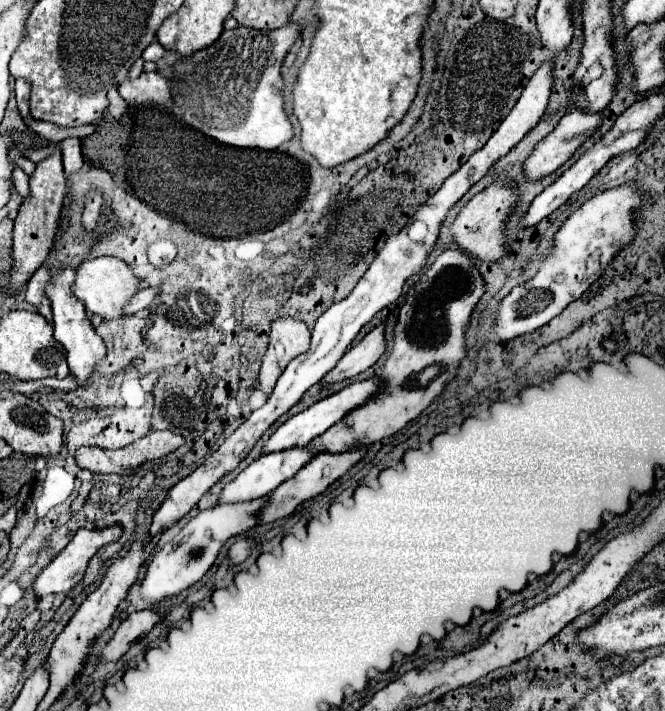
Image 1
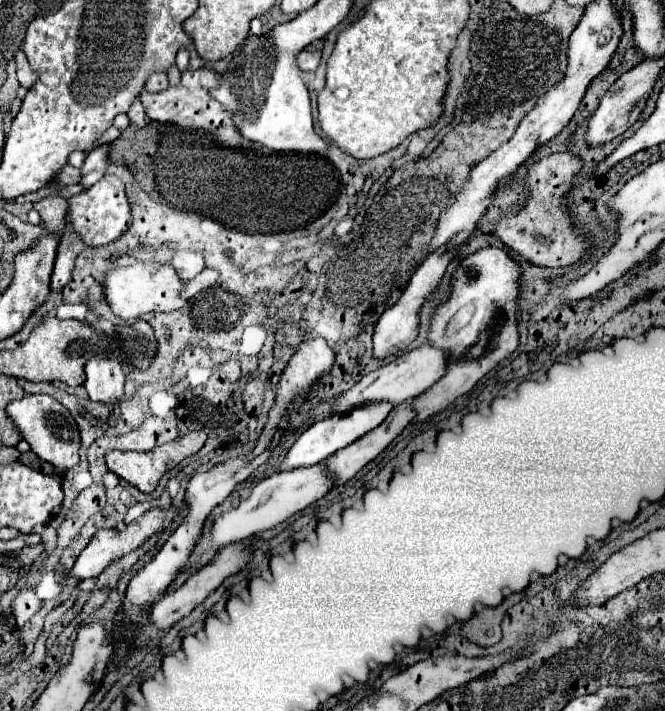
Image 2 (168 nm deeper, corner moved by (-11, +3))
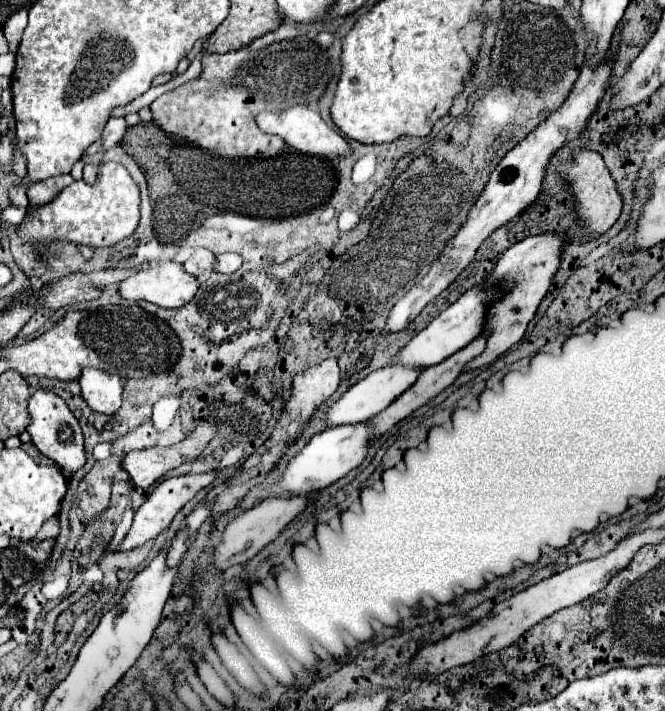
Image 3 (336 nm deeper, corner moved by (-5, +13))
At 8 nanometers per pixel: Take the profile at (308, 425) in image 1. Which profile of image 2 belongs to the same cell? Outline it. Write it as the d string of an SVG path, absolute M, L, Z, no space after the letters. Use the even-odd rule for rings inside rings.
M423 343L421 347L399 355L393 363L389 363L389 365L385 365L385 367L369 373L369 375L365 375L355 387L351 387L347 393L343 393L337 399L337 403L331 409L331 413L345 413L345 411L351 411L353 407L357 407L361 403L367 403L367 401L369 403L391 401L393 405L399 405L405 399L417 397L423 391L427 391L429 387L433 387L443 377L445 367L447 367L447 357L449 357L447 351L441 351L437 347L431 347L429 343Z

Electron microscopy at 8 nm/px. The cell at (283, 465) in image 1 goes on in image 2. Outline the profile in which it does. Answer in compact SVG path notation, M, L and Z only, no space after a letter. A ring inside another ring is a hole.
M383 401L383 405L363 405L363 409L355 409L355 413L347 413L347 417L343 417L343 413L339 413L339 417L327 417L327 419L313 423L309 429L305 429L301 433L301 437L289 449L279 471L307 467L307 465L315 465L315 463L325 461L327 457L331 457L339 449L351 445L353 441L357 441L359 437L363 437L365 433L369 433L371 429L381 425L385 421L385 417L391 413L391 409L393 409L393 405L387 405L387 401Z

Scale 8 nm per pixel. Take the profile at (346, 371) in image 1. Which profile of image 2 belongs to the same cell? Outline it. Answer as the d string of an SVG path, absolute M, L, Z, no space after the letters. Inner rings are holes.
M459 245L455 249L449 249L447 253L431 253L431 257L427 257L421 267L415 271L415 275L411 277L405 293L401 295L399 303L393 305L391 309L387 309L379 323L375 325L375 333L373 333L373 355L377 359L383 359L383 357L389 357L389 355L399 355L403 349L407 349L415 339L417 339L417 333L419 333L419 315L421 315L421 307L423 303L433 295L433 291L439 287L443 275L445 275L445 269L447 265L451 263L451 259L457 255L459 251Z

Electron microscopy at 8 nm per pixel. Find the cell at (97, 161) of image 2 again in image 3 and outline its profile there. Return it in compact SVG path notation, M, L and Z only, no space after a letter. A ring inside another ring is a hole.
M111 117L105 125L105 129L103 129L103 135L101 135L101 151L105 153L111 147L115 147L123 139L125 129L127 129L127 123L125 123L123 117L119 117L119 119Z

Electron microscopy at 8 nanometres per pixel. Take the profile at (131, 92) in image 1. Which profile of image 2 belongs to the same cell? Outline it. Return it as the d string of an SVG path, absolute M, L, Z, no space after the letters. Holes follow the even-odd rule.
M201 67L197 71L183 73L179 87L169 87L169 89L165 89L161 93L143 91L139 99L141 99L141 103L143 103L145 111L147 111L147 117L151 121L173 123L173 125L179 125L183 129L193 129L193 131L205 131L207 135L215 137L221 145L231 147L231 149L257 149L255 143L249 143L239 133L239 129L235 129L233 115L219 101L215 101L211 97L209 91L215 89L215 87L219 87L219 85L221 85L221 75L215 73L209 67Z

